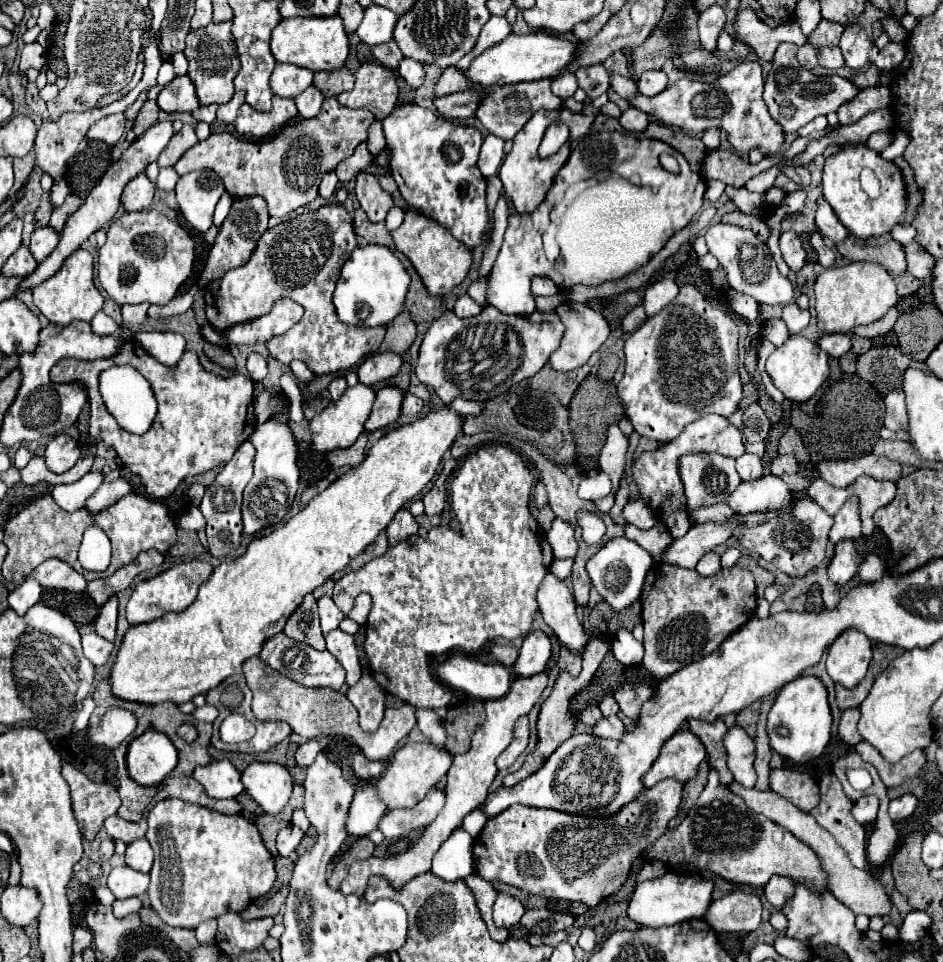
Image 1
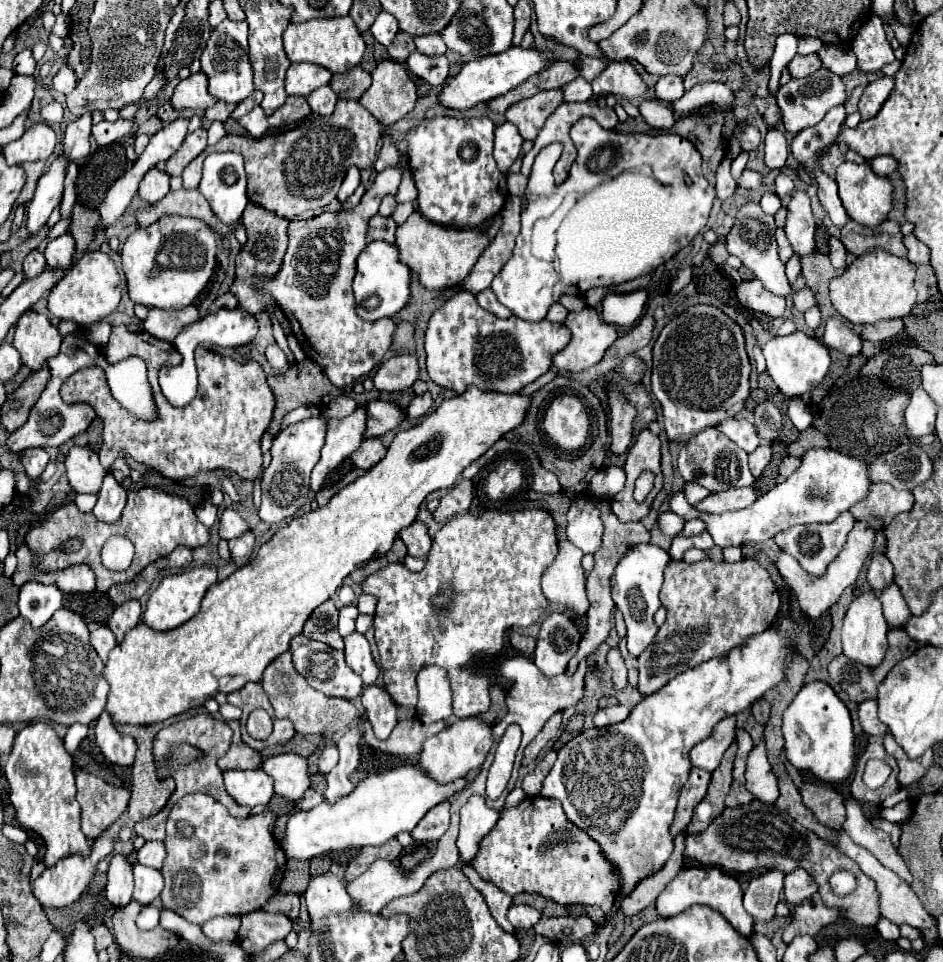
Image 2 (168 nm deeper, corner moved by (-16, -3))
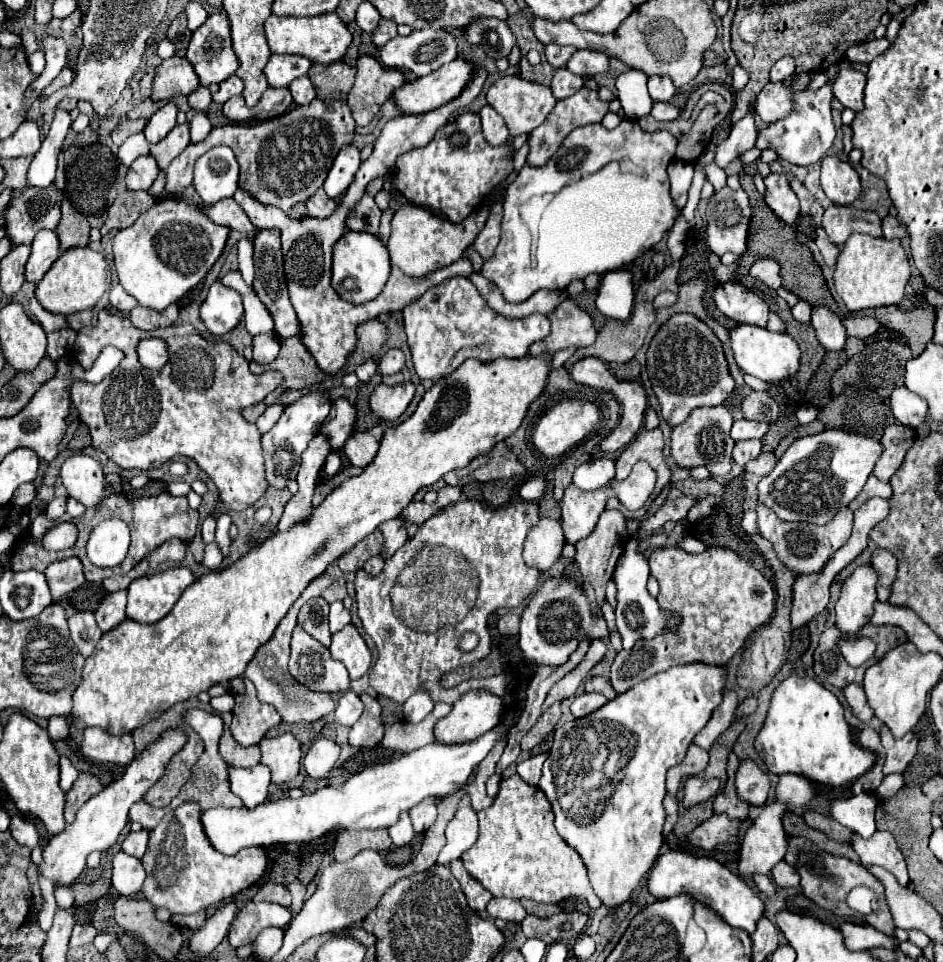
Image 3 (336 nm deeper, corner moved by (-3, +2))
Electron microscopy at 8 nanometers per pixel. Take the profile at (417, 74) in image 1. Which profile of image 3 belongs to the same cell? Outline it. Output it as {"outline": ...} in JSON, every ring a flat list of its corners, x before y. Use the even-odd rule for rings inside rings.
{"outline":[[421,29,421,31,413,31,407,37,397,35,393,41,389,41,387,45,383,45,379,49,379,61,387,67,393,69,409,69,413,71,417,77,429,75,431,71,439,69,441,65,453,61,457,57,457,41,455,35,443,31,443,29]]}

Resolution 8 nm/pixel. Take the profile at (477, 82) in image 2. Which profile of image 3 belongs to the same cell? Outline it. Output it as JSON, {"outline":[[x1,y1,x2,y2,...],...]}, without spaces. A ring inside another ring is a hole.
{"outline":[[455,59,437,71,405,83,393,93,403,113,427,113,455,101,473,81,475,65,467,59]]}

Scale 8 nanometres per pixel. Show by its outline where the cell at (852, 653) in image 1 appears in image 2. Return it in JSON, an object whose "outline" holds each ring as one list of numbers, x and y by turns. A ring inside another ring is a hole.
{"outline":[[864,592,860,594,848,608,846,616,844,616,844,628,842,628,842,646,844,646,844,654,850,660,856,660,864,666,878,666,884,658,884,652,888,648,886,642,886,632,888,632,888,624,882,616,882,604,878,600,878,596,874,592]]}

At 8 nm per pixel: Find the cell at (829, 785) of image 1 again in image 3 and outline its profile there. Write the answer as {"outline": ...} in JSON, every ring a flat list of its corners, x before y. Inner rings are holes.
{"outline":[[877,831,869,839,863,839,861,835,851,835,851,847,859,855,863,865,879,865,887,871,891,871,901,885,909,883,907,877,907,865,905,859,889,831]]}

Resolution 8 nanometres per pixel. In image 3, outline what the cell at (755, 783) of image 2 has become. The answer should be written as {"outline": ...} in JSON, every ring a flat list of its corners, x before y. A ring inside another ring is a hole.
{"outline":[[743,759,735,775,735,789,743,801,751,805,763,805,769,793,769,779,757,767,757,763,753,763,751,759]]}

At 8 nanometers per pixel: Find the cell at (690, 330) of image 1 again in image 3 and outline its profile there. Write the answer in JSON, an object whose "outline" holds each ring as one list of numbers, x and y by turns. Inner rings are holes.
{"outline":[[675,313,673,317,669,317,667,323,663,323,657,329,657,333,651,339,649,349,647,349,647,373,649,373,653,393,659,401,659,407,661,407,661,417,671,427,681,425,691,415,691,411,697,407,719,407,719,405,723,405,725,399,735,389,735,381,729,373,729,363,727,363,725,353,723,353,723,343,711,331,711,327,707,327,693,313]]}

